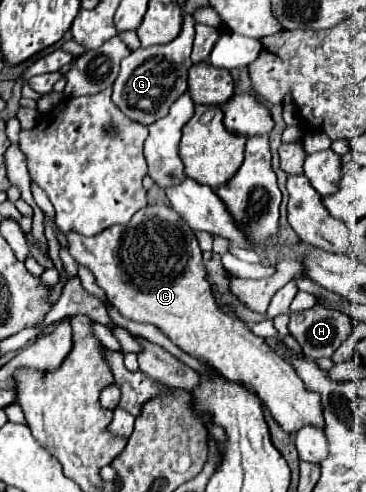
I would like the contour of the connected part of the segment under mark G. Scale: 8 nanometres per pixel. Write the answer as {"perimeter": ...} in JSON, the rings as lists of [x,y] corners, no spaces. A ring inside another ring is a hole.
{"perimeter":[[[185,16],[181,34],[161,46],[149,46],[149,48],[139,48],[131,52],[123,62],[121,62],[121,72],[119,78],[113,84],[113,104],[125,112],[125,116],[133,118],[133,122],[141,122],[143,126],[151,126],[159,118],[163,118],[171,104],[187,90],[187,70],[191,68],[191,46],[193,46],[193,28],[195,20],[193,16]]]}

